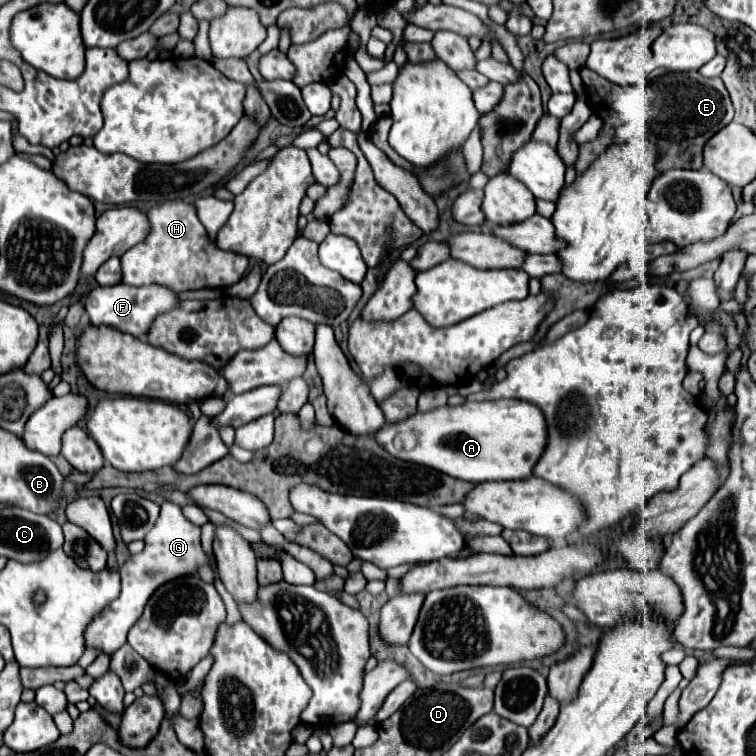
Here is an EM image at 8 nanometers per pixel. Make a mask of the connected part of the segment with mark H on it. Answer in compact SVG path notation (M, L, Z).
M168 200L146 210L150 222L148 236L122 254L122 282L128 286L160 284L174 292L198 290L198 288L222 288L236 284L248 270L248 258L222 252L208 240L202 222L196 216L196 208L184 200Z

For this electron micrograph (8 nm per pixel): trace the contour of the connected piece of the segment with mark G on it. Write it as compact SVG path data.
M170 500L162 502L160 518L156 520L154 528L148 532L144 542L146 542L144 550L140 554L130 556L128 562L120 568L122 576L120 596L114 602L110 602L100 614L96 614L94 620L88 624L88 630L84 630L86 648L94 648L102 654L116 652L126 642L128 630L140 618L148 598L160 584L184 574L194 574L200 564L208 564L208 558L200 546L200 528L188 522L186 516L182 514L182 506Z

